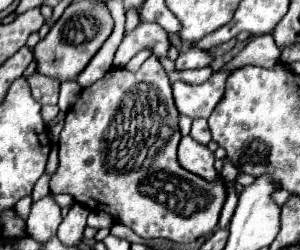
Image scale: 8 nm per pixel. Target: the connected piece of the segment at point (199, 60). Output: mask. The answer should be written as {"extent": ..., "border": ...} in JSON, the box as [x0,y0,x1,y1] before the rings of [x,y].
{"extent":[176,46,214,70],"border":[[[190,46],[188,50],[180,52],[180,56],[176,60],[176,68],[178,70],[204,68],[204,66],[210,66],[212,60],[214,60],[214,56],[208,50],[194,50],[194,46]]]}

